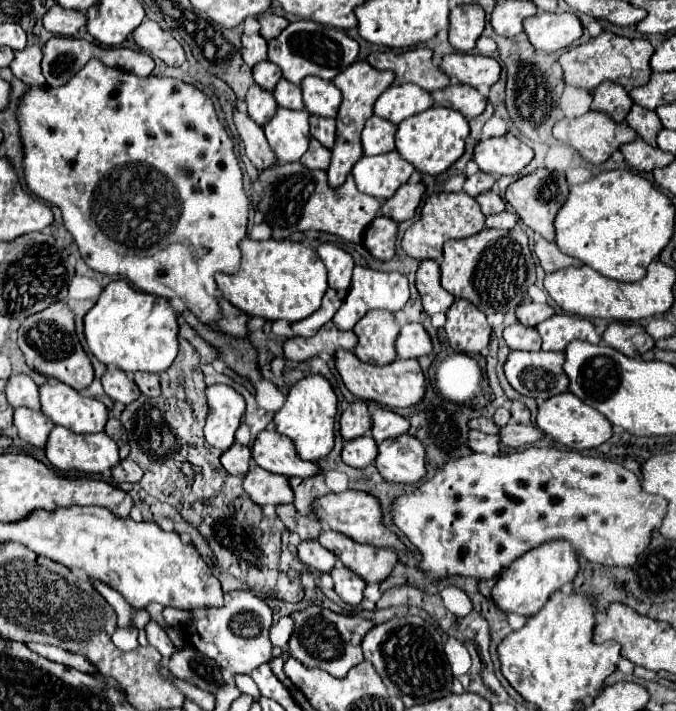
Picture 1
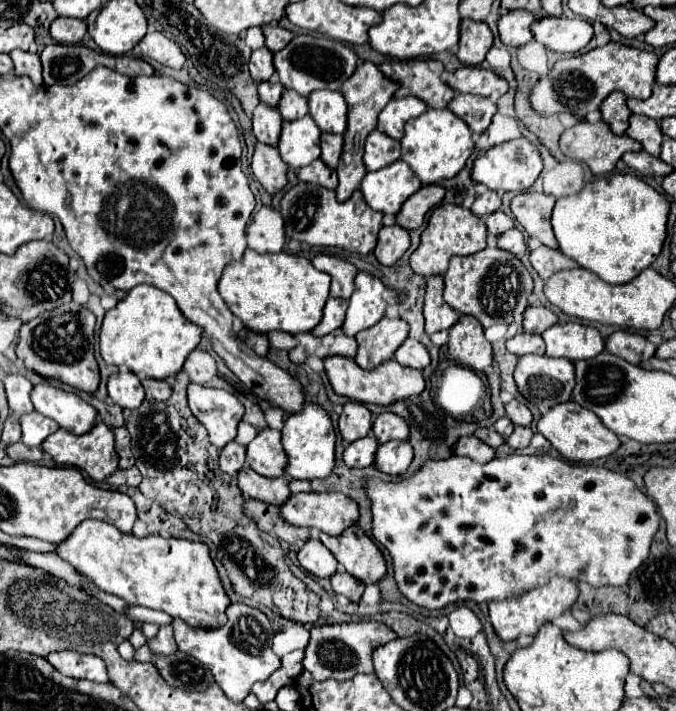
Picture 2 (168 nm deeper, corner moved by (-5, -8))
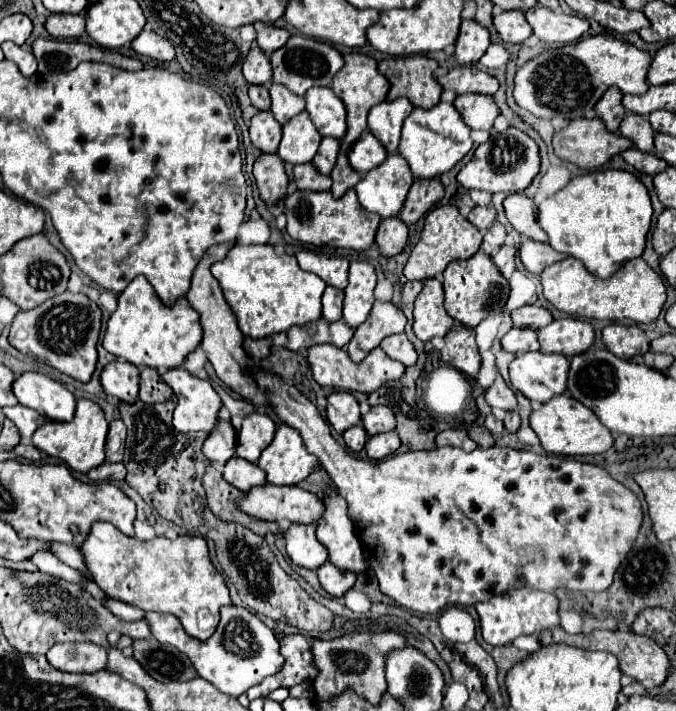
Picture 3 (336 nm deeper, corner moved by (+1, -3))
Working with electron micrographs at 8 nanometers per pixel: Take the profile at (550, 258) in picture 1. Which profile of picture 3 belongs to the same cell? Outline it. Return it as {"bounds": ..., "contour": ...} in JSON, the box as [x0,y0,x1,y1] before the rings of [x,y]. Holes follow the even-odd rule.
{"bounds":[519,240,565,274],"contour":[[[523,240],[521,248],[519,248],[519,258],[521,258],[523,266],[531,274],[541,274],[549,264],[563,260],[565,254],[553,250],[549,244],[541,244],[541,242],[533,242],[533,240]]]}

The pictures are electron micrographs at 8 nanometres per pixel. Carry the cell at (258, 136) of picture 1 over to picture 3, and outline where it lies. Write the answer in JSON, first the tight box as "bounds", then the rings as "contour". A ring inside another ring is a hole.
{"bounds":[253,154,289,206],"contour":[[[263,154],[253,166],[253,176],[257,180],[259,196],[267,206],[287,196],[289,180],[283,168],[283,160],[277,154]]]}

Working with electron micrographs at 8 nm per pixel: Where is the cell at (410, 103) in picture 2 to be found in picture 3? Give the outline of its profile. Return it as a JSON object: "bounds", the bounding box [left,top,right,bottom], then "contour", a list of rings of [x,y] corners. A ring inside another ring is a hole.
{"bounds":[367,98,413,154],"contour":[[[405,98],[387,100],[387,102],[381,102],[371,108],[367,126],[369,126],[371,134],[385,146],[387,154],[397,152],[403,120],[411,114],[411,110],[413,110],[413,106]]]}

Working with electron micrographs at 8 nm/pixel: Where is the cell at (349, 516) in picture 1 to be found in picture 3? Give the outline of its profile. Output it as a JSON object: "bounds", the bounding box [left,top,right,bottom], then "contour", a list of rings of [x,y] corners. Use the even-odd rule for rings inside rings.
{"bounds":[237,484,323,524],"contour":[[[263,484],[251,488],[237,502],[241,512],[259,520],[287,520],[297,524],[317,522],[323,514],[321,498],[299,486],[275,486]]]}

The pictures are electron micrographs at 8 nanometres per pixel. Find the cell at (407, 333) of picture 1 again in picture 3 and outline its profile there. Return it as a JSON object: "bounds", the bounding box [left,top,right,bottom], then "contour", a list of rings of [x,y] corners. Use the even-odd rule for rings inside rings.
{"bounds":[381,332,417,366],"contour":[[[403,332],[385,338],[381,342],[381,350],[385,350],[393,360],[399,360],[405,366],[413,366],[417,362],[417,352]]]}

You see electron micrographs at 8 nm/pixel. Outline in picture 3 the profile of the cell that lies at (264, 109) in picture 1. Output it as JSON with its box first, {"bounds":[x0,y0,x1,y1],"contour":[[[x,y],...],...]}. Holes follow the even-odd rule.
{"bounds":[249,112,281,154],"contour":[[[257,112],[249,124],[249,136],[253,146],[263,154],[275,154],[281,142],[281,124],[271,112]]]}

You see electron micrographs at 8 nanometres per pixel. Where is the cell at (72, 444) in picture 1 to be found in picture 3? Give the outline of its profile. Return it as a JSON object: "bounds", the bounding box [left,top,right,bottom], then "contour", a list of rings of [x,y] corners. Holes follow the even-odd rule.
{"bounds":[33,398,109,474],"contour":[[[79,398],[73,420],[71,422],[45,420],[45,424],[41,424],[33,434],[33,446],[39,448],[41,452],[45,452],[47,456],[61,458],[69,468],[87,474],[91,468],[97,468],[105,462],[107,428],[109,428],[109,424],[107,424],[105,414],[99,408],[99,404],[95,404],[93,400],[87,400],[87,398]]]}

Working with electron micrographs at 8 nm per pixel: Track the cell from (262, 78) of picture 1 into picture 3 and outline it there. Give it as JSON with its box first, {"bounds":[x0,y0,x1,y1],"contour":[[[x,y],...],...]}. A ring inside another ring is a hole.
{"bounds":[249,86,271,110],"contour":[[[251,86],[249,88],[249,98],[251,98],[251,102],[257,110],[269,110],[269,106],[271,106],[267,86]]]}

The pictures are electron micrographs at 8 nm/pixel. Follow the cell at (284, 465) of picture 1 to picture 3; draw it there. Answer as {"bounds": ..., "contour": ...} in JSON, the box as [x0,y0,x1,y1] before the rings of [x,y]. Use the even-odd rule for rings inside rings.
{"bounds":[237,412,277,462],"contour":[[[263,412],[247,414],[237,434],[237,456],[249,462],[257,462],[261,452],[271,444],[275,430],[277,426],[267,414]]]}

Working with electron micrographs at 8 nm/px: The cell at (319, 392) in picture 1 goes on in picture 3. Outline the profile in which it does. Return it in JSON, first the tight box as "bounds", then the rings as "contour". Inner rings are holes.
{"bounds":[257,424,317,486],"contour":[[[281,424],[273,442],[263,450],[257,466],[267,474],[269,484],[295,486],[311,474],[315,462],[317,458],[307,452],[299,432]]]}

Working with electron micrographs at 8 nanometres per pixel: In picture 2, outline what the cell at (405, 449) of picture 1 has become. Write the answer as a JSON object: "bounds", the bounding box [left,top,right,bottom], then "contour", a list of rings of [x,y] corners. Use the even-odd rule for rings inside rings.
{"bounds":[375,441,413,475],"contour":[[[389,441],[379,445],[375,467],[387,475],[405,475],[413,461],[413,449],[407,441]]]}

